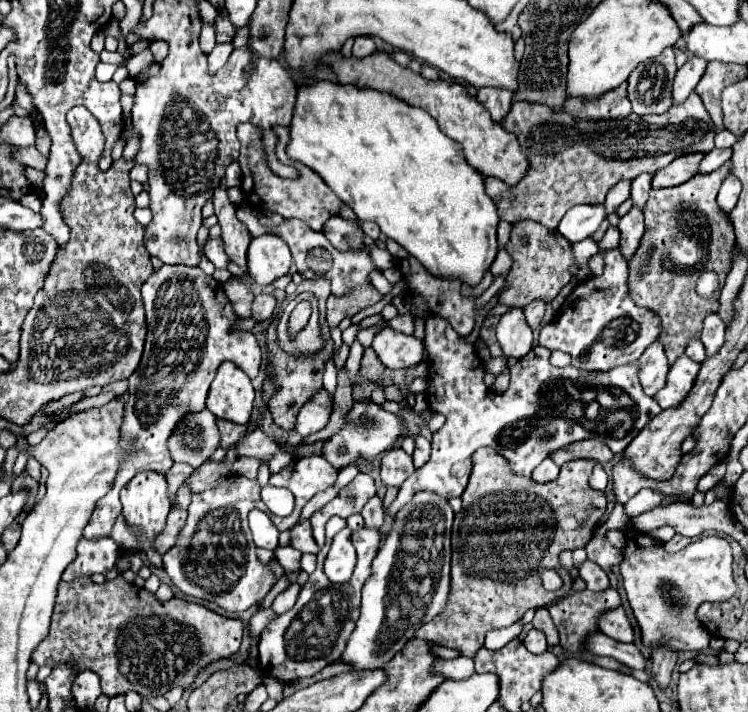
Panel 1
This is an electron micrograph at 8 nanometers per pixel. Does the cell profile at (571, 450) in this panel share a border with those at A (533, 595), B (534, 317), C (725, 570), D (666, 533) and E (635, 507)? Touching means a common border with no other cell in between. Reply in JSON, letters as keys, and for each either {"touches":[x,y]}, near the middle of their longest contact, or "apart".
{"A":{"touches":[579,459]},"B":"apart","C":"apart","D":"apart","E":"apart"}

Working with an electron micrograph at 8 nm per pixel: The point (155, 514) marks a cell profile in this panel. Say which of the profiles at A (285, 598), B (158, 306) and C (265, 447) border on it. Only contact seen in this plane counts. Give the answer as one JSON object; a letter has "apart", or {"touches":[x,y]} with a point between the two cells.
{"A":"apart","B":{"touches":[131,479]},"C":"apart"}

